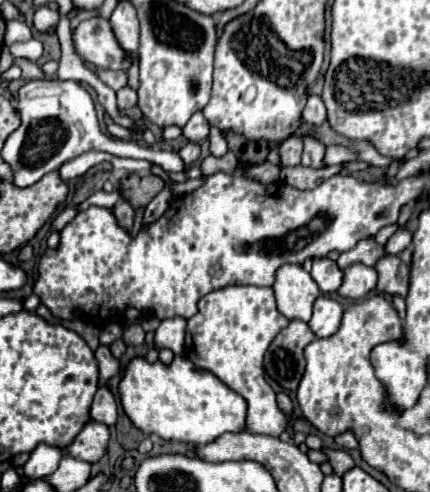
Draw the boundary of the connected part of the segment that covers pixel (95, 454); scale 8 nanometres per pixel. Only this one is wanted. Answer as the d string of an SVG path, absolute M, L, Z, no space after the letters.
M88 422L80 434L74 438L74 442L66 448L66 452L74 458L86 460L86 462L98 462L108 446L110 430L104 424L98 422Z

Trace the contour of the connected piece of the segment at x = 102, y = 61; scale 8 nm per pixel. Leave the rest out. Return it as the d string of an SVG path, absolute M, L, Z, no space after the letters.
M90 18L80 22L72 38L76 52L96 68L126 72L132 66L128 52L118 44L106 18Z

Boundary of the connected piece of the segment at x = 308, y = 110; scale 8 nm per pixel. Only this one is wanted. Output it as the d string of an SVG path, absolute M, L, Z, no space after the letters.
M308 96L306 108L302 112L302 118L306 120L306 124L312 124L312 126L324 124L324 120L326 120L326 106L324 106L320 96Z

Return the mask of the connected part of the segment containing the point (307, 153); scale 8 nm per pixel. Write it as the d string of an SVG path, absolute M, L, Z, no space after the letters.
M304 134L300 136L304 142L304 154L302 154L302 166L312 166L312 168L322 168L322 156L326 146L318 142L316 138Z

